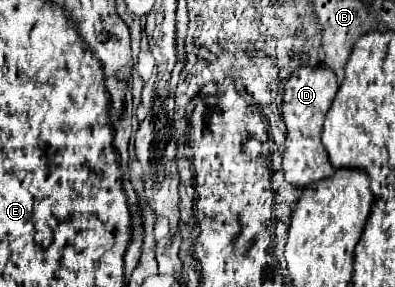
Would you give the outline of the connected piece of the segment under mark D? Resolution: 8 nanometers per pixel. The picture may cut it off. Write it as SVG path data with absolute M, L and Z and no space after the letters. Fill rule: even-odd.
M299 66L297 72L287 80L283 86L283 120L287 124L287 140L285 140L285 154L283 154L283 170L285 180L295 188L307 188L313 182L329 178L335 170L329 162L327 150L321 142L321 130L325 112L331 108L333 98L337 94L337 78L333 70L325 66Z

